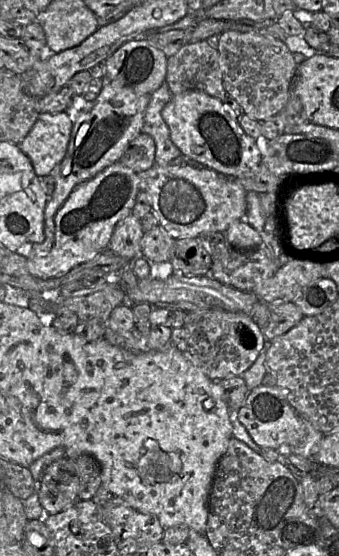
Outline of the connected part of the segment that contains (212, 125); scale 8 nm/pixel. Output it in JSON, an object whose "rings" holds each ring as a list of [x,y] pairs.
{"rings":[[[189,90],[172,95],[162,110],[172,142],[181,153],[228,177],[238,177],[255,169],[262,160],[262,136],[254,139],[238,123],[231,108],[219,99],[200,90]]]}

